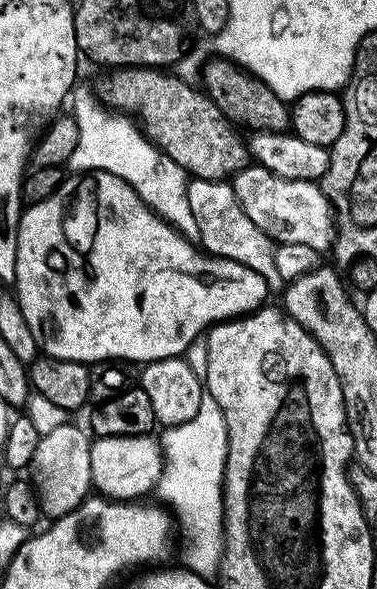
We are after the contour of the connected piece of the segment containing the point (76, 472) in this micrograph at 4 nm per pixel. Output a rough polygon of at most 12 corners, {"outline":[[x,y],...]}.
{"outline":[[65,422],[40,437],[30,483],[41,513],[70,514],[92,488],[90,436]]}

